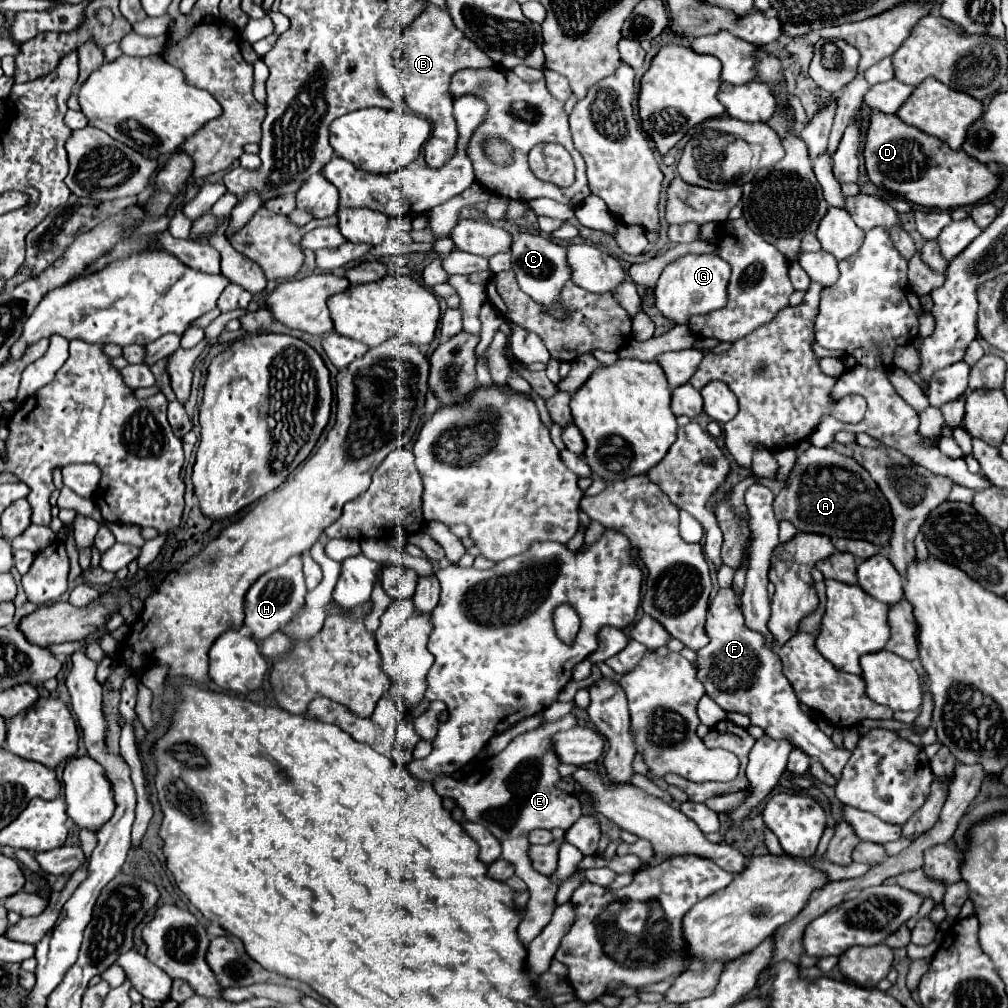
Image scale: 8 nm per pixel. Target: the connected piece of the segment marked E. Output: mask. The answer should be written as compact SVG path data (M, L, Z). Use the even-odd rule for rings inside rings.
M568 714L552 724L544 724L532 732L516 736L500 754L482 760L476 770L472 770L472 774L468 774L464 780L438 778L434 782L434 790L440 796L452 798L456 806L464 810L464 818L468 822L478 822L486 826L502 842L504 858L514 864L516 876L520 876L528 884L530 902L522 922L518 924L518 940L524 946L528 946L550 922L556 894L556 886L550 882L550 878L534 872L530 866L530 858L526 854L530 846L528 832L534 828L568 830L568 826L572 826L582 816L580 802L554 786L560 778L560 760L550 750L550 736L572 726L576 726L576 718Z

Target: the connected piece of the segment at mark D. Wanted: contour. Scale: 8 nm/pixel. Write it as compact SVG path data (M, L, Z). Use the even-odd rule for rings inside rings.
M874 112L864 144L866 172L870 180L906 200L926 206L950 210L958 206L976 204L978 200L990 196L1002 182L998 172L992 172L986 164L974 162L964 150L950 150L946 142L924 134L922 130L904 124L898 116ZM940 148L940 154L938 154Z

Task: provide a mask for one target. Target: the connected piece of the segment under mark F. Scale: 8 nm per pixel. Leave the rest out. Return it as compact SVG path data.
M720 588L716 598L710 602L704 630L710 642L696 652L696 676L704 684L706 696L726 712L746 714L754 726L764 730L766 736L790 742L794 748L800 748L810 758L818 760L834 778L840 778L850 752L838 750L832 740L820 732L816 722L800 710L794 688L782 674L782 660L766 644L764 634L746 626L740 596L732 588Z

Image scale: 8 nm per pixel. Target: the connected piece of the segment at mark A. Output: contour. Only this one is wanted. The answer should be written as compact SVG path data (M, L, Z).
M810 446L798 456L790 478L774 500L774 512L778 520L788 520L798 532L822 534L836 538L860 538L888 548L892 534L890 506L874 484L870 474L850 456L842 456L832 448Z

